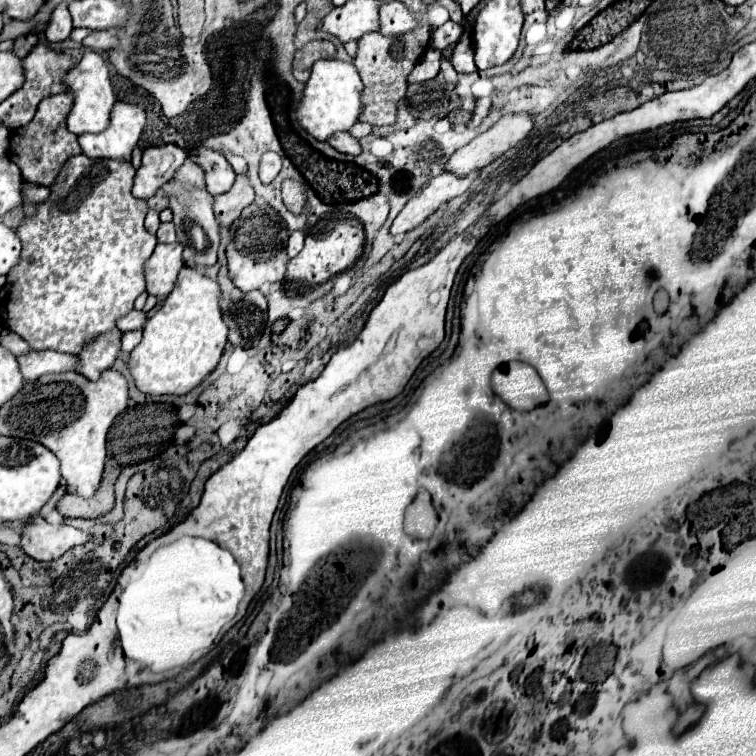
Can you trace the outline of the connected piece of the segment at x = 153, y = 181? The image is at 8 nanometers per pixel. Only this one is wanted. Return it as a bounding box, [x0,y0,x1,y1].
[132,144,186,198]

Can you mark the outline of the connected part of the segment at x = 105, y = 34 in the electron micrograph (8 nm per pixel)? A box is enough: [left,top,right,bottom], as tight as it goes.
[82,30,118,52]

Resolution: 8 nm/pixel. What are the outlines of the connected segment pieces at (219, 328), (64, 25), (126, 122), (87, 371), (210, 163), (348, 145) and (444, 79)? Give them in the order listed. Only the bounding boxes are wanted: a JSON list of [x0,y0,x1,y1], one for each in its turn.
[[128,266,228,394],[46,2,72,42],[78,102,146,160],[80,328,122,380],[196,148,236,196],[328,132,362,156],[406,58,458,120]]

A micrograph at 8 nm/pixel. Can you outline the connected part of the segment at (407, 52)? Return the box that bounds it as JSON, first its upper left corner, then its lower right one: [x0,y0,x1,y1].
[354,28,428,126]

